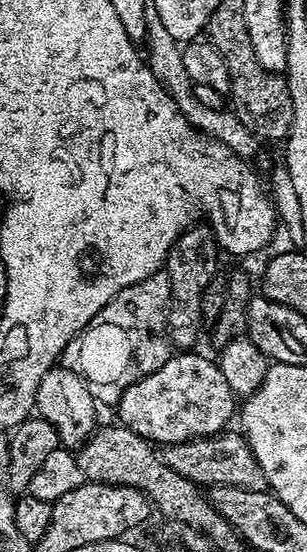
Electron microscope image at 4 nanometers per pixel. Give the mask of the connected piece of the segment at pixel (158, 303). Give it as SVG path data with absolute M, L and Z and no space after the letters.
M165 271L125 287L63 349L62 368L73 371L91 388L100 406L118 406L121 395L145 375L153 375L173 355L167 327L171 280Z

